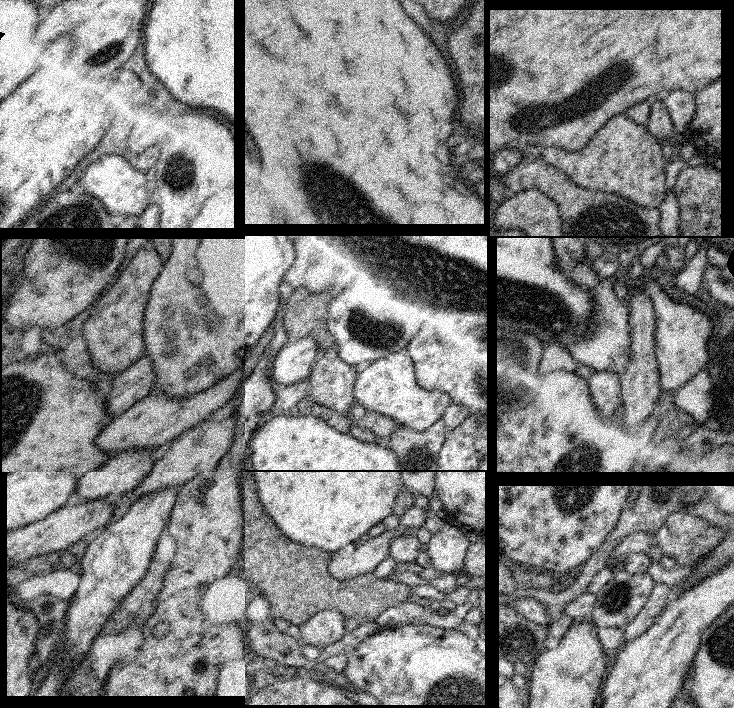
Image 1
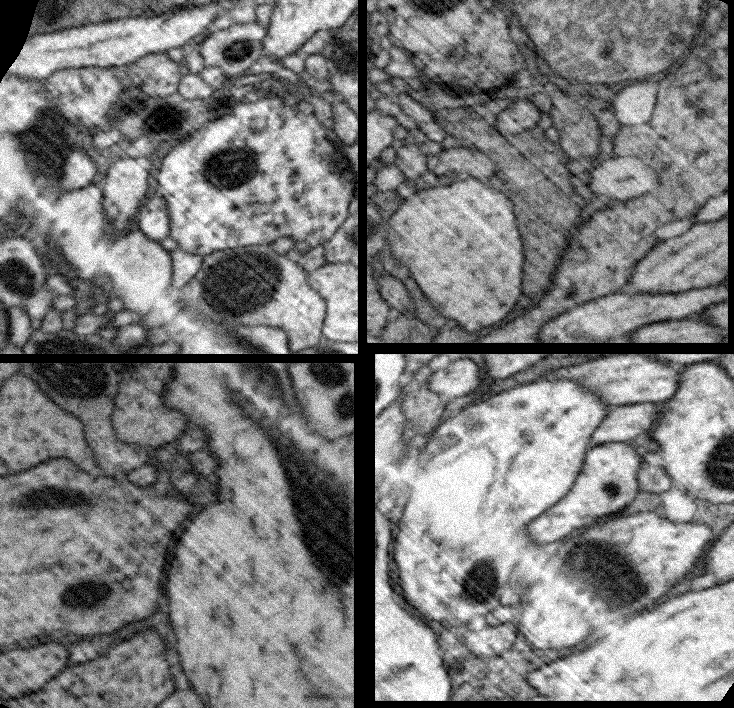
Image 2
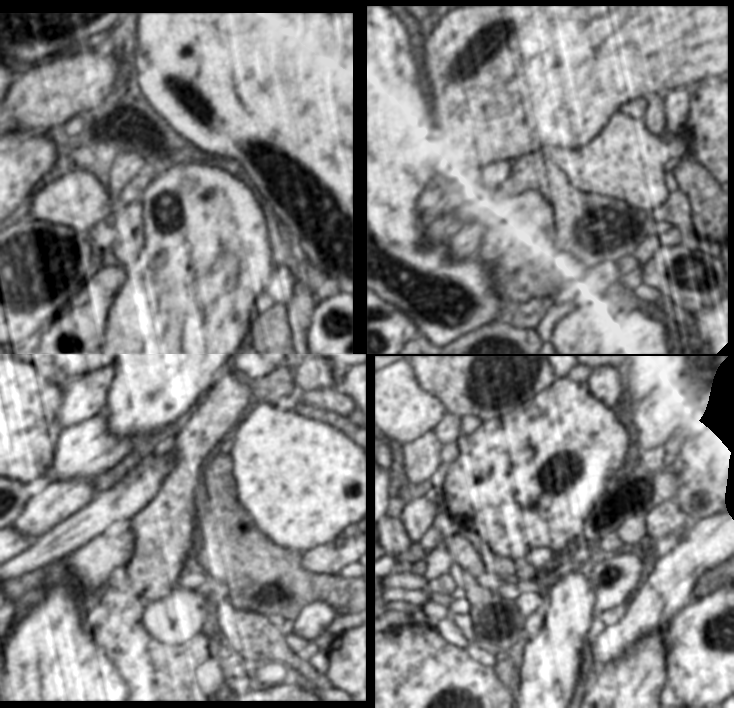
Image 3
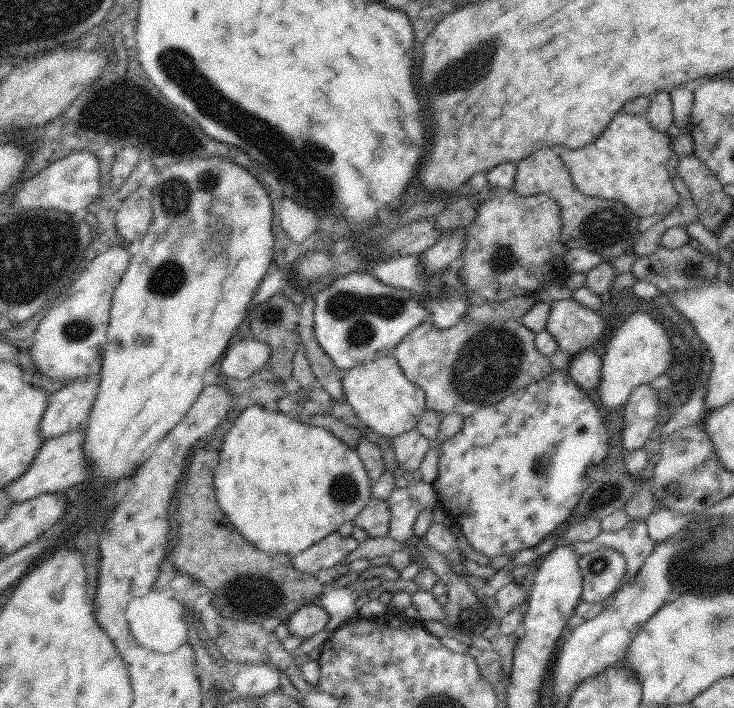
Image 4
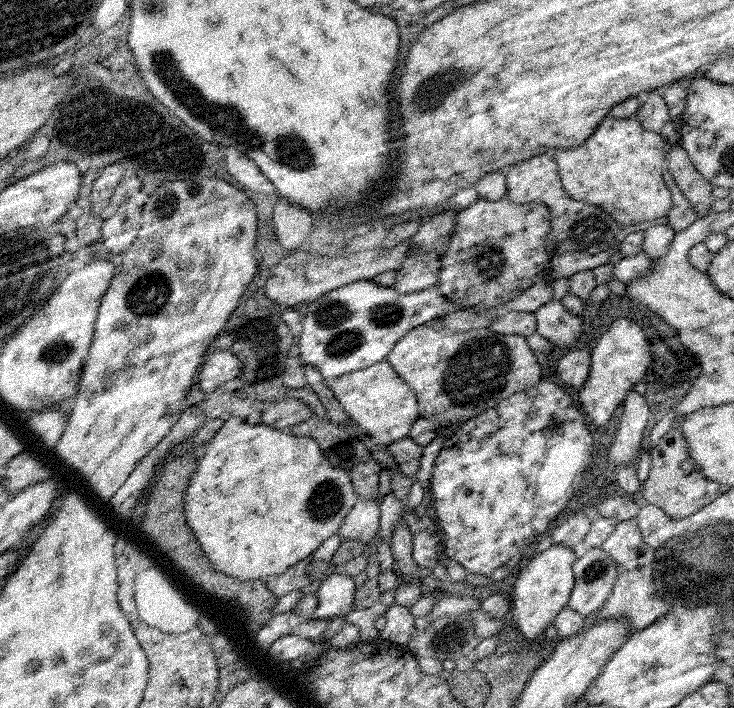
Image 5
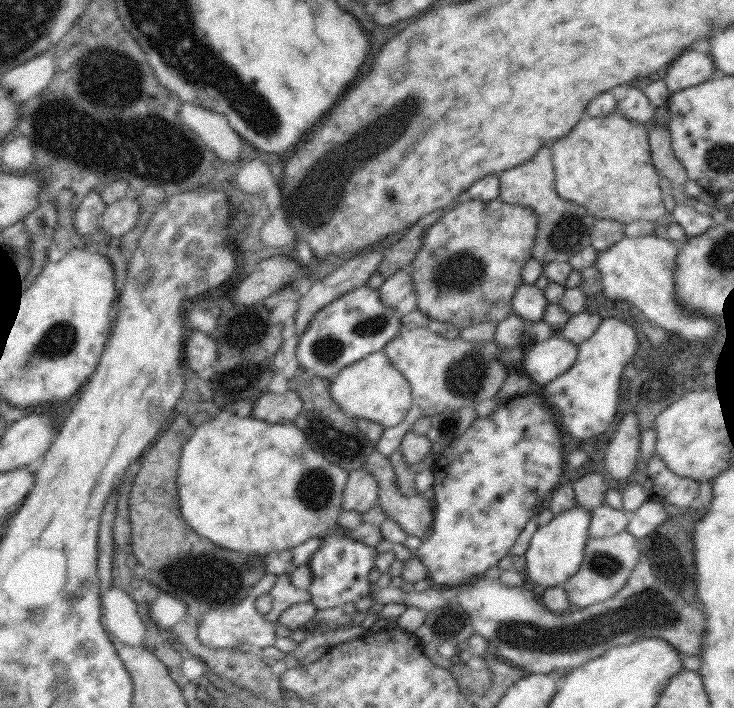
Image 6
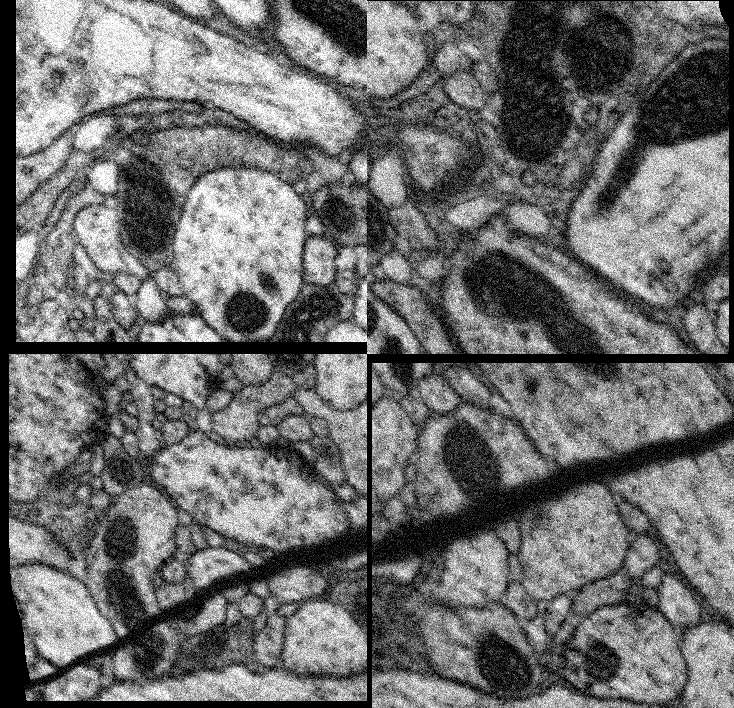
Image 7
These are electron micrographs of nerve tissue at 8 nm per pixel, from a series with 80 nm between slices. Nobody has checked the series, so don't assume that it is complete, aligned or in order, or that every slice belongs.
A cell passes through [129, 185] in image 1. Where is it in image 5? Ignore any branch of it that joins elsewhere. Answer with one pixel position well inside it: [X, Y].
[40, 202]

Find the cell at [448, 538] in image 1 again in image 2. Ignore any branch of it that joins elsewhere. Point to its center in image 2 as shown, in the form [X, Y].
[374, 134]

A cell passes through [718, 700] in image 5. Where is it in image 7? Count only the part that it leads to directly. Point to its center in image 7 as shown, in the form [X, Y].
[66, 683]

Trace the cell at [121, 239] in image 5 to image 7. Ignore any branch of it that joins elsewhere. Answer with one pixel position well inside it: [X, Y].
[462, 89]

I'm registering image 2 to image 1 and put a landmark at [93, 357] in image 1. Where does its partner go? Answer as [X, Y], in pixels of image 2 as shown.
[623, 467]

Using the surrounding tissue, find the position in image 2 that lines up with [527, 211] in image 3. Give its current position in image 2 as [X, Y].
[140, 425]

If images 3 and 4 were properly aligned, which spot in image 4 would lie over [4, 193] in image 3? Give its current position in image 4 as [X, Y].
[14, 176]

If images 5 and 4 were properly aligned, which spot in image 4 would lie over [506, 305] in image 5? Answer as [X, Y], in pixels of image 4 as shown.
[509, 301]

